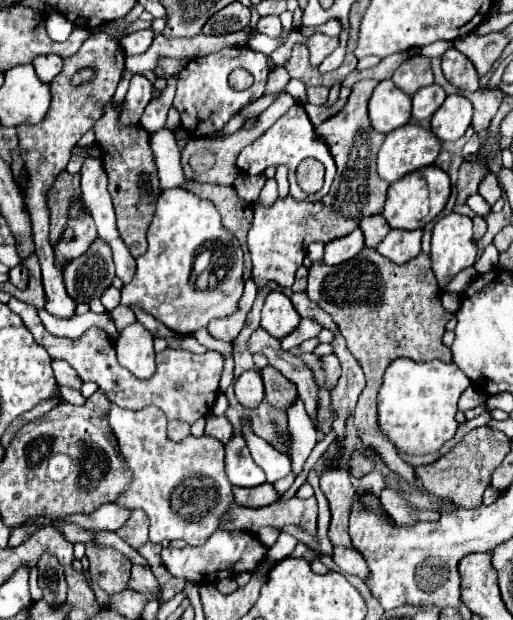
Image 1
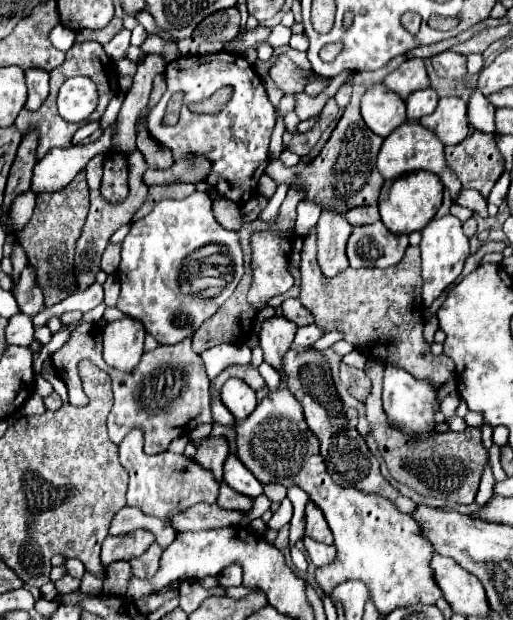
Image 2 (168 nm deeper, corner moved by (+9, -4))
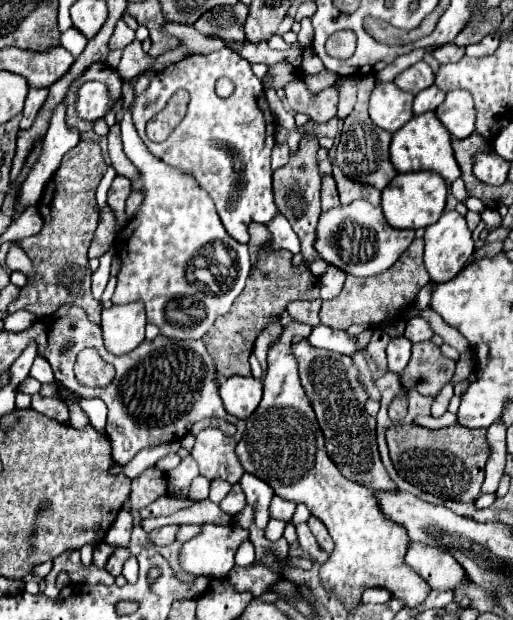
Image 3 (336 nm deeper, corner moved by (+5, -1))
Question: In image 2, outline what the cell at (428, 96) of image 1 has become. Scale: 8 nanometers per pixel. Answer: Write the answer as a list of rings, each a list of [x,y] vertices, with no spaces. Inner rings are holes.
[[[428,87],[428,89],[420,89],[414,91],[408,99],[406,99],[406,107],[408,107],[408,121],[418,121],[424,115],[430,115],[438,105],[438,93]]]

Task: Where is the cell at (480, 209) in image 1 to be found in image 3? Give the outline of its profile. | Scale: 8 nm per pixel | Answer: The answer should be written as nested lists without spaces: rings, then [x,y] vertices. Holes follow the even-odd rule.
[[[434,112],[414,116],[398,132],[394,132],[392,142],[390,142],[390,160],[398,172],[432,170],[432,172],[440,174],[446,180],[446,184],[452,184],[456,178],[460,178],[460,168],[458,168],[458,164],[454,160],[454,152],[452,152],[452,136],[442,126],[442,122],[436,118]]]

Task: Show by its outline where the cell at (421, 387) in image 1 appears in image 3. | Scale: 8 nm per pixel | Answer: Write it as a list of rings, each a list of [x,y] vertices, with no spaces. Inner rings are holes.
[[[400,336],[400,344],[398,338],[390,338],[386,354],[388,354],[388,370],[394,374],[402,374],[408,360],[410,360],[410,340]]]

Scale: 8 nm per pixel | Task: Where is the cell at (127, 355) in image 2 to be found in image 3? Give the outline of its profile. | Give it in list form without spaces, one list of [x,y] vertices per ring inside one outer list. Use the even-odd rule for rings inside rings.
[[[132,302],[124,306],[112,306],[110,310],[102,310],[100,326],[104,332],[106,350],[116,356],[124,356],[144,342],[144,304]]]

